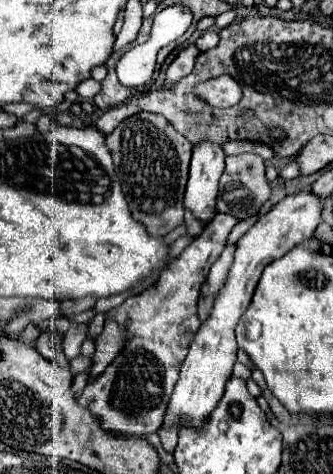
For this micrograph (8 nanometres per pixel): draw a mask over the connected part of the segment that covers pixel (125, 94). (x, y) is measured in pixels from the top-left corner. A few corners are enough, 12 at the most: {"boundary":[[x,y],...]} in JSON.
{"boundary":[[121,52],[107,60],[107,78],[93,98],[95,106],[107,110],[135,94],[117,80],[115,64]]}

